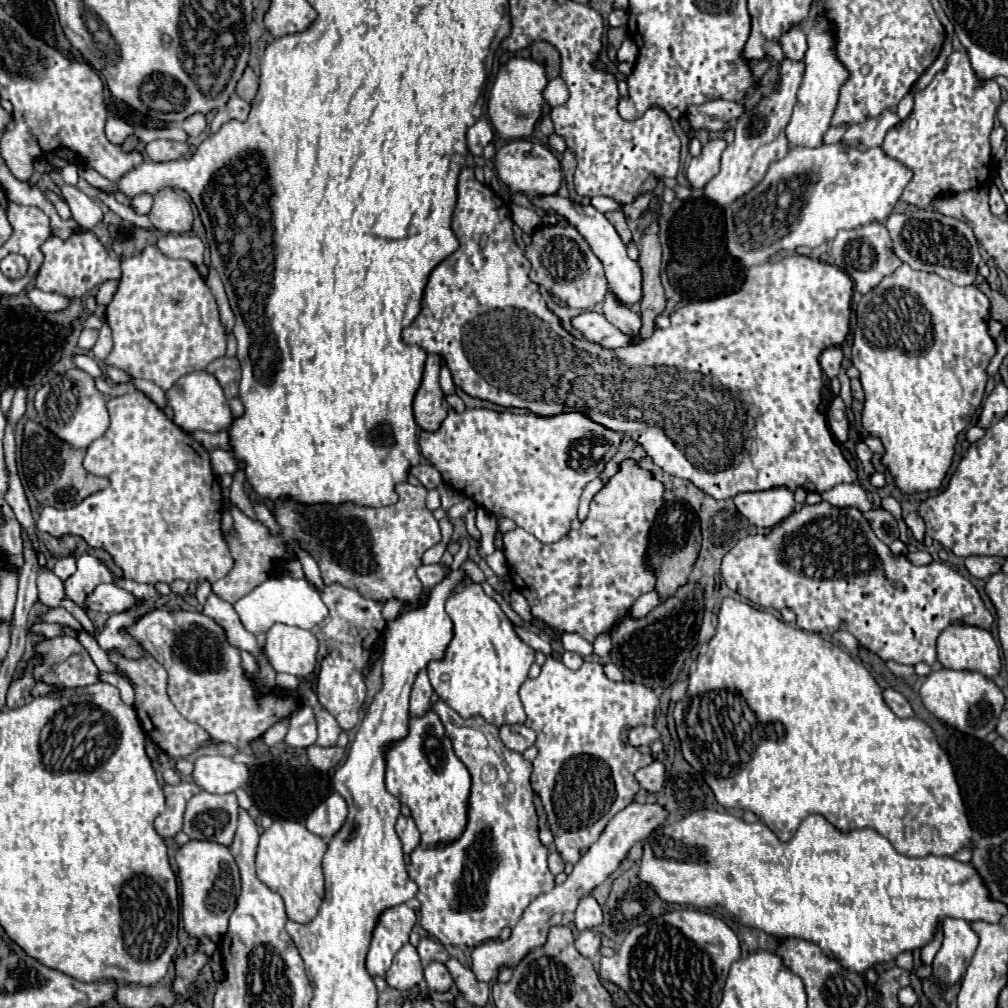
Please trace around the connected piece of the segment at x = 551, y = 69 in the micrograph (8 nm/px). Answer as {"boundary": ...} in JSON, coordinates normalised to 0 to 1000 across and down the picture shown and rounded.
{"boundary":[[[530,41],[526,45],[526,51],[528,51],[528,57],[532,61],[538,61],[542,63],[542,70],[544,70],[544,78],[550,78],[556,74],[556,53],[550,45],[542,43],[542,41]]]}

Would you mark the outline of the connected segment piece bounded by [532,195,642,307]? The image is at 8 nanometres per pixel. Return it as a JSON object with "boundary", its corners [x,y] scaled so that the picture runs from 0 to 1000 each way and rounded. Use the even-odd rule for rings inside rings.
{"boundary":[[[536,193],[536,195],[530,195],[528,203],[534,205],[534,207],[540,207],[542,211],[554,211],[554,213],[558,213],[567,225],[571,225],[575,229],[575,233],[583,239],[583,243],[587,245],[587,249],[591,251],[591,255],[599,263],[605,291],[609,291],[609,295],[617,303],[627,305],[629,301],[635,299],[635,295],[637,295],[635,263],[623,255],[621,243],[617,241],[615,233],[611,231],[611,227],[607,225],[607,221],[595,209],[591,209],[587,203],[575,203],[575,201],[569,201],[563,195],[556,195],[556,193]]]}

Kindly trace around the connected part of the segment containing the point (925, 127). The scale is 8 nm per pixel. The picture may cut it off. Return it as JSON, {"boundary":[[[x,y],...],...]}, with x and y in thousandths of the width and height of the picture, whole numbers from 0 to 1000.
{"boundary":[[[944,51],[938,59],[937,68],[927,74],[925,82],[917,90],[909,92],[905,112],[895,122],[885,126],[875,142],[875,148],[881,156],[893,160],[897,166],[901,166],[905,170],[905,180],[897,186],[893,199],[919,207],[933,193],[950,191],[950,189],[958,189],[958,188],[976,184],[982,176],[982,160],[984,160],[980,136],[986,126],[986,114],[988,114],[992,102],[994,102],[994,96],[992,96],[990,82],[972,80],[972,76],[968,76],[968,70],[964,68],[964,64],[960,61],[960,53]]]}

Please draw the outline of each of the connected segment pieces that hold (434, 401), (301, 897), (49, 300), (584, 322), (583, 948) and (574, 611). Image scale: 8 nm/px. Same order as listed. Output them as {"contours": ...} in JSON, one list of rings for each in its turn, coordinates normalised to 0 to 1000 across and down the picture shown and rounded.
{"contours":[[[[427,350],[419,382],[411,394],[411,416],[421,428],[433,428],[444,412],[444,400],[437,386],[437,352]]],[[[284,813],[272,814],[270,820],[258,828],[254,848],[256,872],[282,892],[286,912],[292,912],[294,916],[310,914],[321,894],[319,850],[323,846],[323,840],[325,838],[319,830],[308,826],[300,816]]],[[[36,285],[28,289],[28,295],[30,295],[30,299],[32,299],[40,309],[46,309],[46,311],[62,309],[62,307],[67,305],[67,301],[69,301],[63,293],[46,291],[46,289],[40,289],[40,287],[36,287]]],[[[579,309],[567,314],[567,324],[573,326],[579,336],[595,342],[597,346],[613,346],[623,342],[623,334],[617,332],[609,322],[605,322],[597,311],[591,309]]],[[[581,922],[573,928],[571,932],[571,941],[579,947],[579,949],[589,949],[595,943],[595,926],[589,922]]],[[[619,455],[613,469],[605,473],[605,477],[587,495],[585,509],[577,523],[573,527],[565,527],[558,537],[540,541],[516,523],[500,529],[500,551],[508,578],[522,592],[522,596],[524,590],[530,590],[526,596],[528,610],[556,628],[573,628],[585,638],[589,638],[593,630],[605,628],[607,622],[623,608],[627,598],[651,582],[649,563],[643,559],[643,531],[651,517],[651,509],[659,499],[657,491],[659,481],[649,473],[645,465],[637,465],[629,455]]]]}

